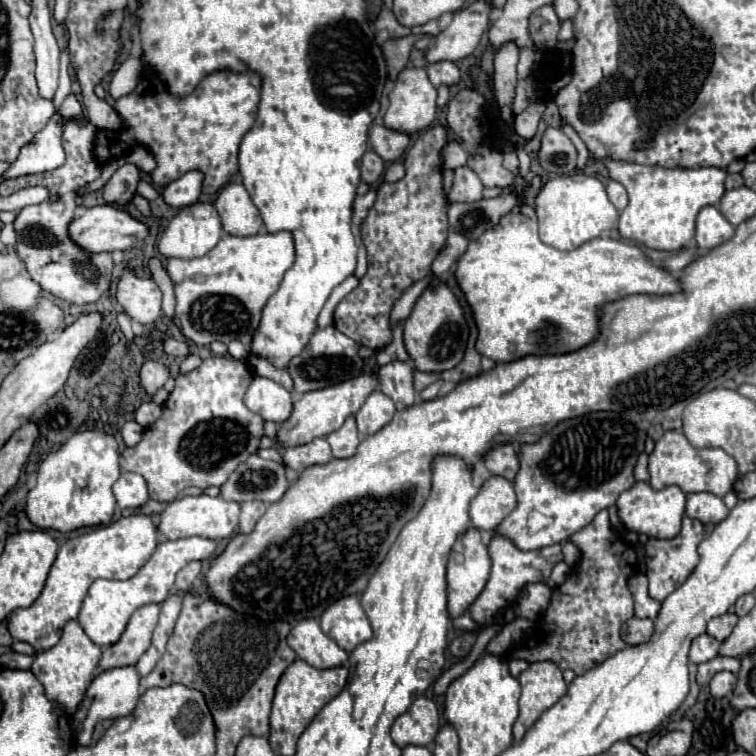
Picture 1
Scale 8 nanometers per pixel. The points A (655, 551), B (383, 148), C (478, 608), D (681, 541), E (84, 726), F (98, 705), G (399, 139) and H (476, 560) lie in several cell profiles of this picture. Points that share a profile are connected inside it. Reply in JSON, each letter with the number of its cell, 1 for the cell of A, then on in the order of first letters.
{"A":1,"B":2,"C":3,"D":1,"E":4,"F":4,"G":2,"H":5}

